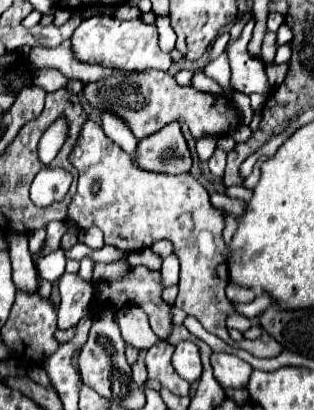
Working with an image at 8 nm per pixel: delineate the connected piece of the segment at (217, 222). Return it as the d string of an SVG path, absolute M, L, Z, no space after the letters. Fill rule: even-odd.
M86 121L80 129L78 141L70 153L70 163L80 171L80 187L76 191L76 195L72 197L70 205L68 205L68 221L76 223L80 229L90 229L90 227L98 227L104 233L106 245L112 245L120 251L140 251L150 247L154 241L158 239L168 239L174 245L174 255L180 261L180 291L178 297L174 301L174 305L178 309L182 309L186 315L196 317L202 327L208 333L214 333L216 337L220 337L222 341L226 341L232 347L240 347L246 349L248 353L252 353L254 357L276 357L282 353L280 343L276 343L274 339L266 337L266 339L254 339L254 341L232 341L226 329L226 317L230 313L234 313L234 303L230 303L226 299L226 285L228 285L228 267L226 267L226 245L222 239L222 229L224 229L224 215L220 209L212 207L210 203L210 195L208 191L190 175L190 173L182 173L182 175L156 175L150 171L140 171L134 163L132 157L122 151L120 147L116 147L116 143L112 143L102 127L94 121ZM100 181L102 189L98 195L92 195L92 185Z

